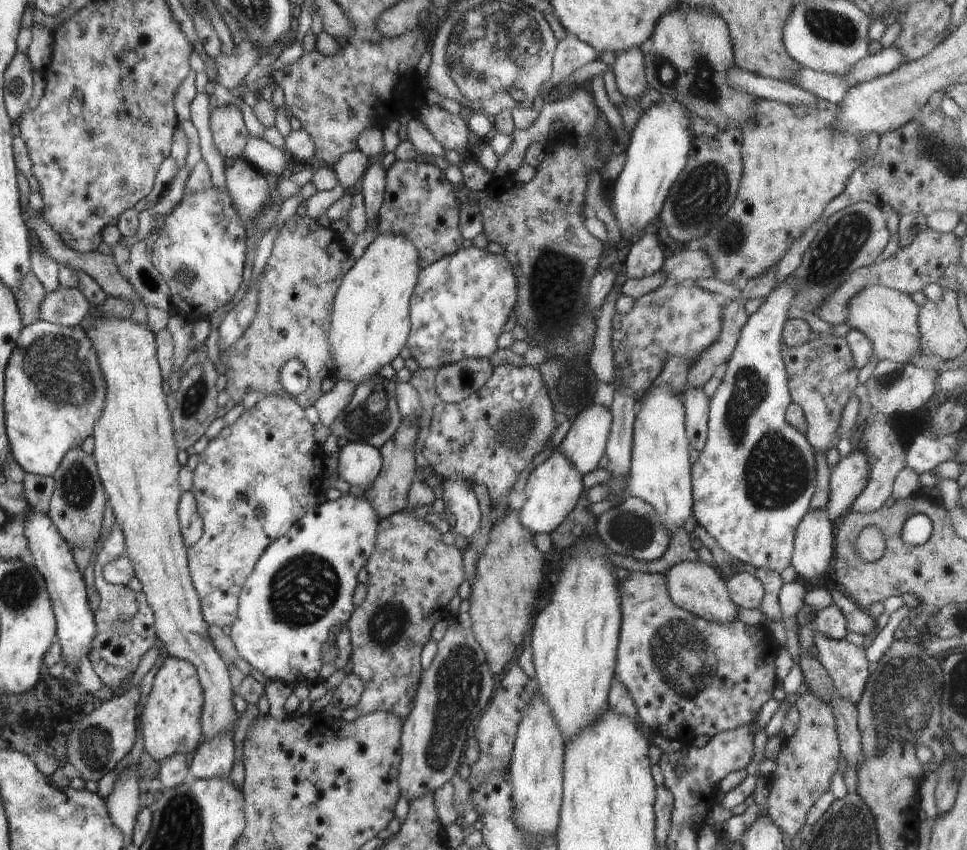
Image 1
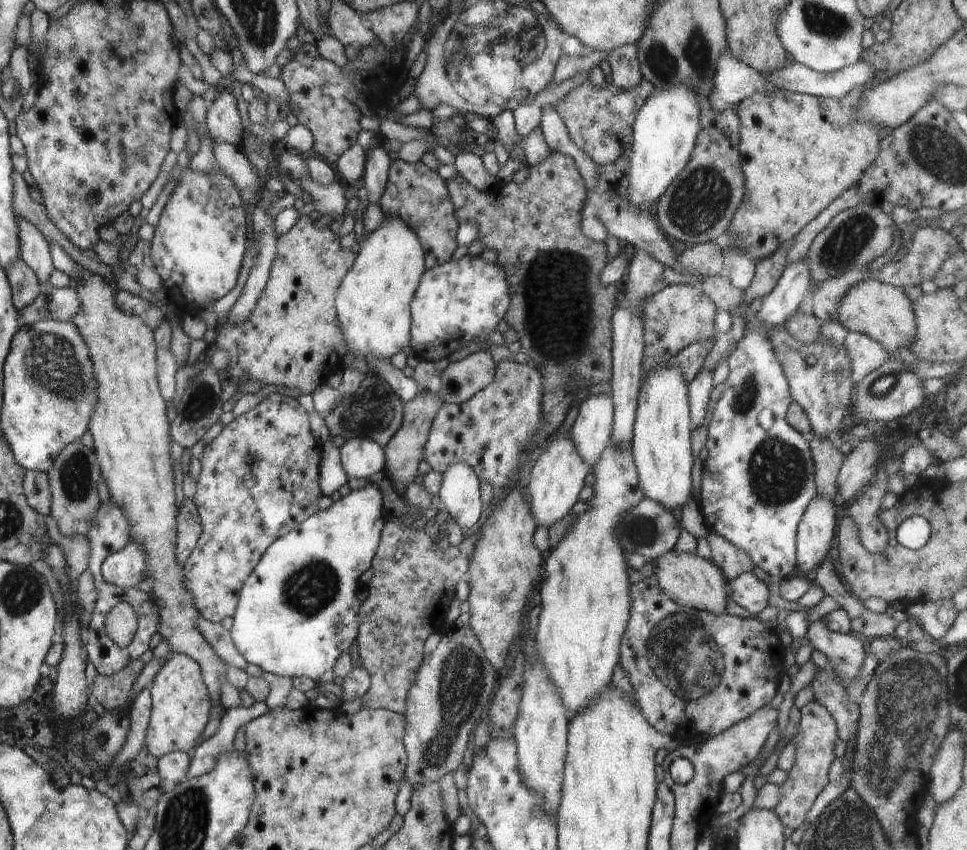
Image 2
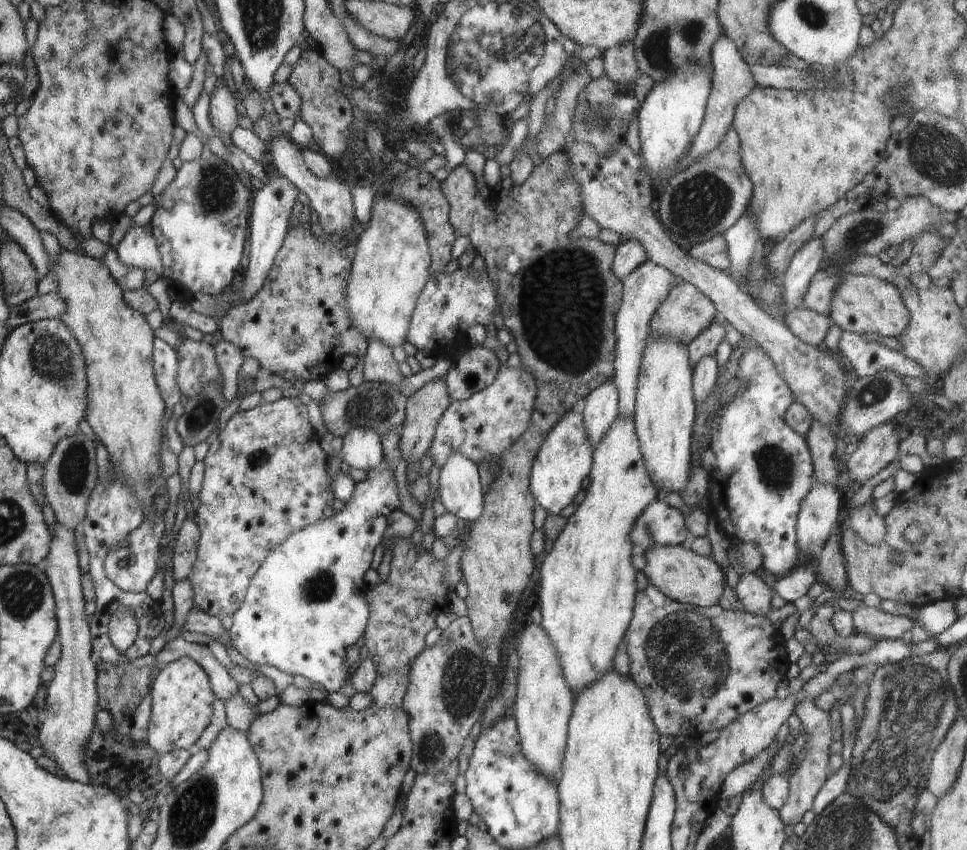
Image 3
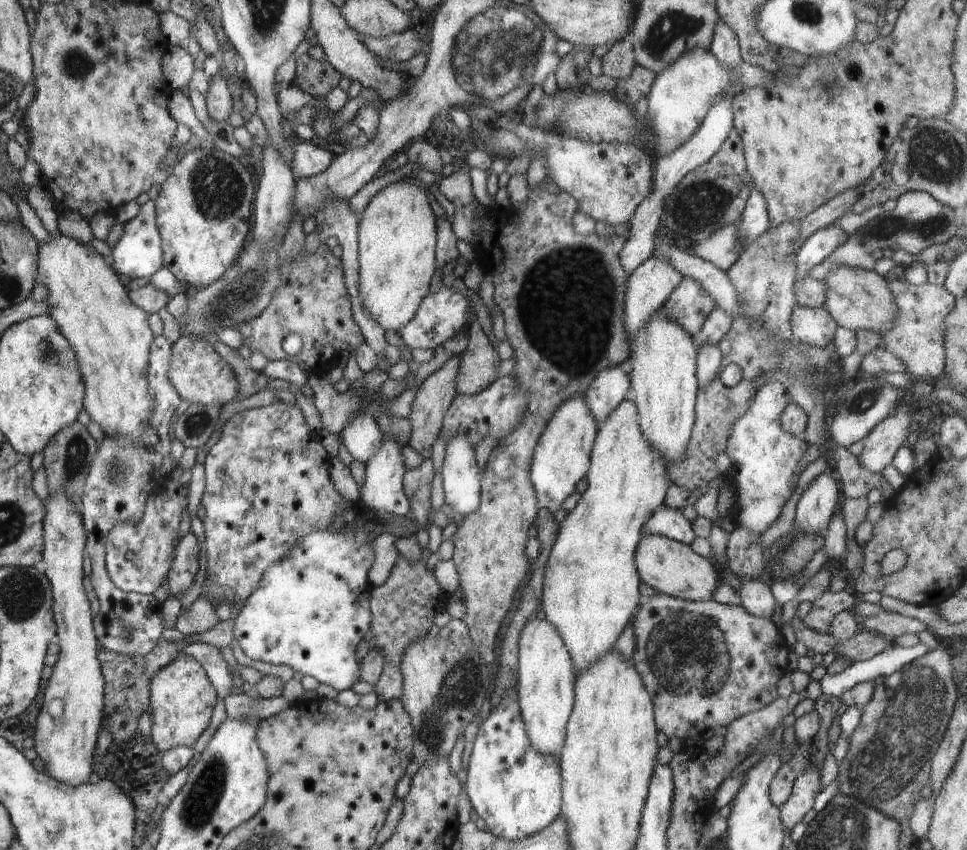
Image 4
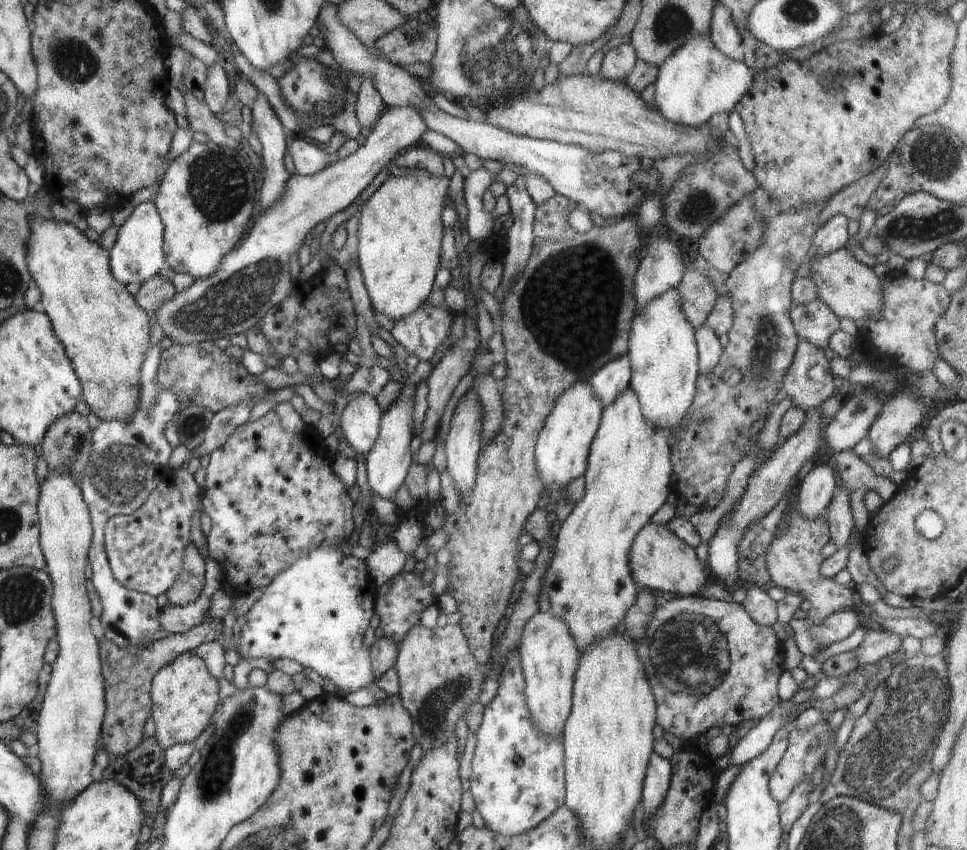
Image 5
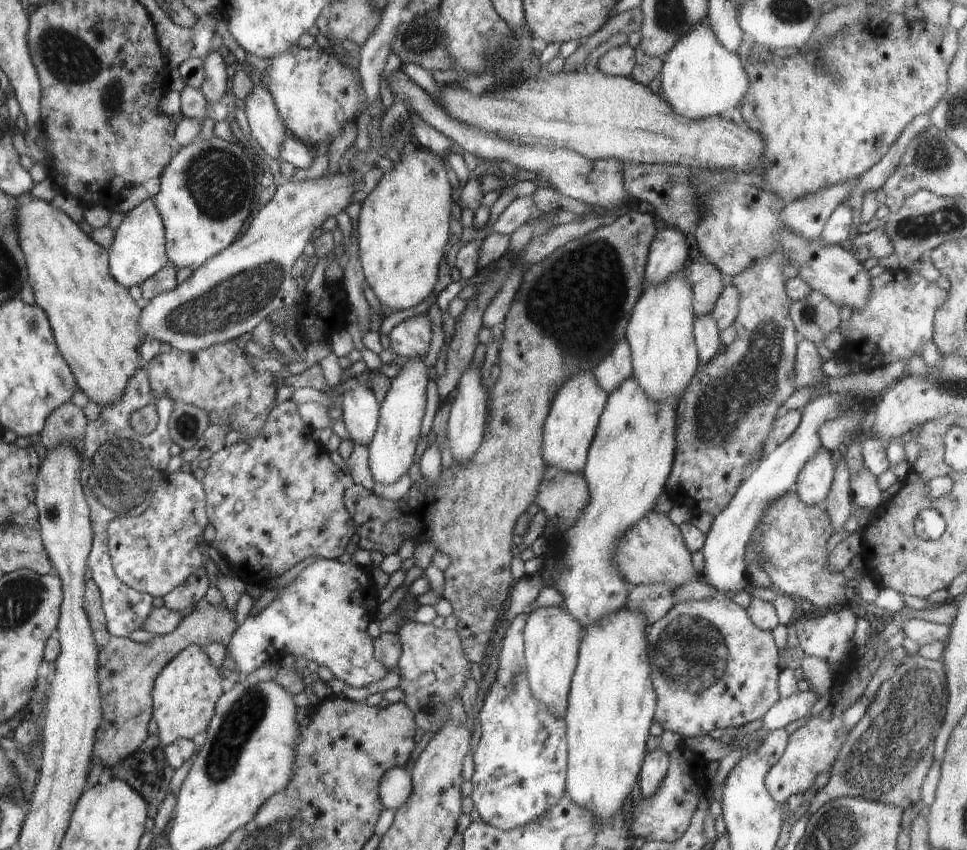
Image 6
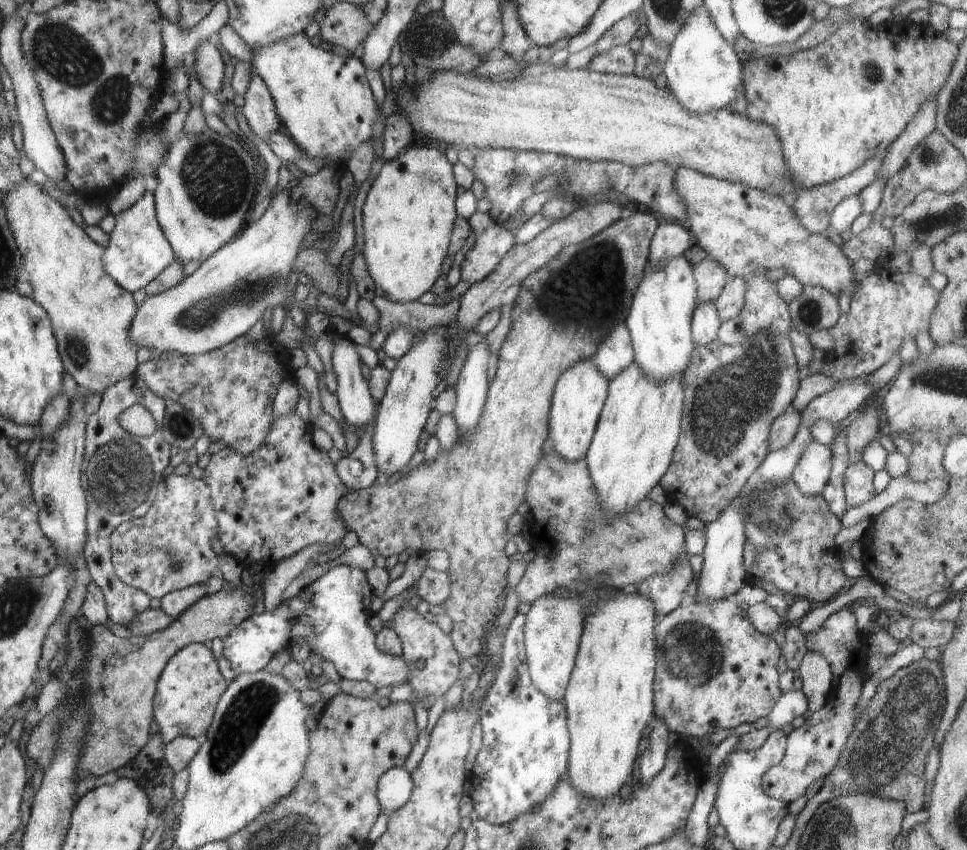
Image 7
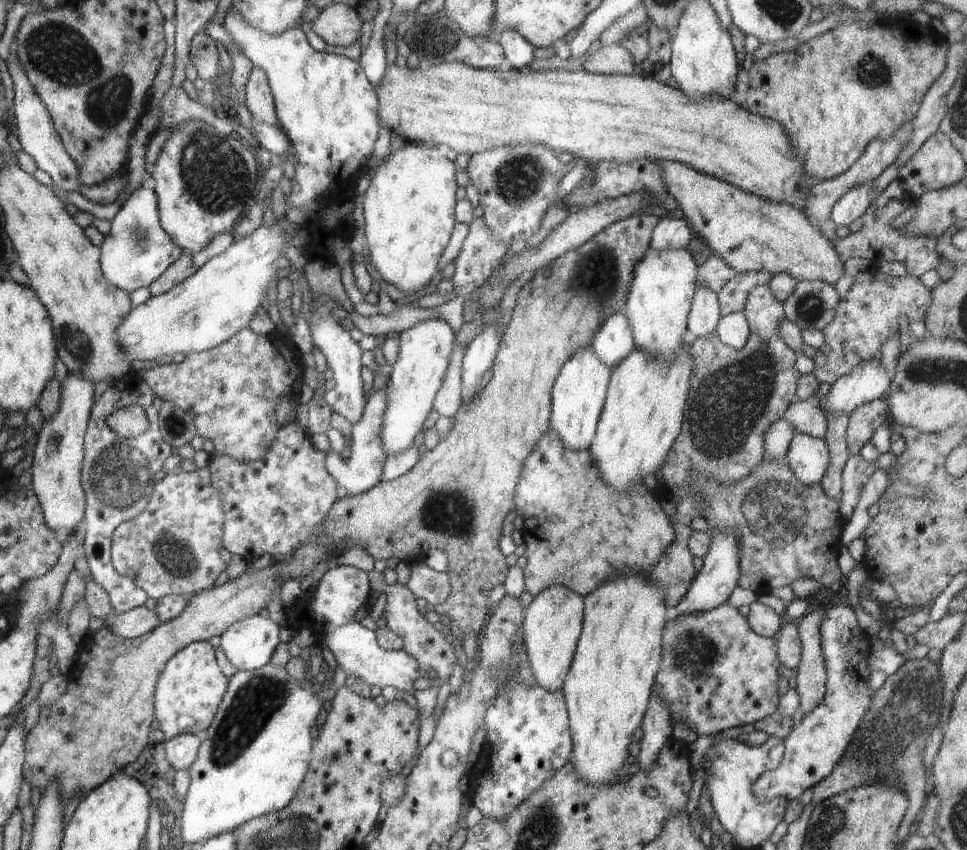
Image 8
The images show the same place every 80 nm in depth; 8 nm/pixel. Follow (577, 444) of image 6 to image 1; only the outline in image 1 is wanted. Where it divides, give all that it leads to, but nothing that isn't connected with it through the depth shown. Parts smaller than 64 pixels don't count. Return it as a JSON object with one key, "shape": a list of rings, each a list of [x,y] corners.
{"shape":[[[554,449],[550,456],[533,469],[528,476],[524,488],[524,504],[519,510],[519,519],[523,527],[532,534],[548,532],[549,534],[574,510],[579,510],[584,487],[583,474],[563,453],[562,449]]]}

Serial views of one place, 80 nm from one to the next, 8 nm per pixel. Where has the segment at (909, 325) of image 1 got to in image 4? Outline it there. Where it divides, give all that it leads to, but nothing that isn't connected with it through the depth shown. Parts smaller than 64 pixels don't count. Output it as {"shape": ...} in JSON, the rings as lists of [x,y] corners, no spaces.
{"shape":[[[838,266],[824,280],[826,302],[824,309],[834,318],[837,327],[853,331],[873,330],[888,332],[898,316],[898,306],[894,302],[888,280],[872,270],[854,270],[848,266]]]}

